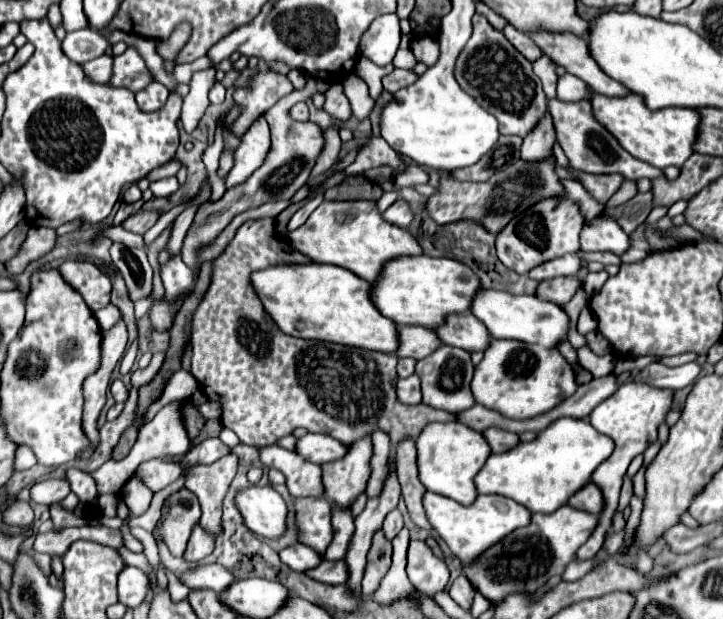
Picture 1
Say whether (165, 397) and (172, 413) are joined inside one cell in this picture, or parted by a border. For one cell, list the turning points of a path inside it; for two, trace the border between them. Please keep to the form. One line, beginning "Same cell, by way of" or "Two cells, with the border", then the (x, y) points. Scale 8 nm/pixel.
Two cells, with the border (139, 431), (146, 424), (149, 424), (154, 419), (154, 416), (156, 416), (156, 414), (166, 404), (169, 404), (170, 402), (179, 399), (185, 401)

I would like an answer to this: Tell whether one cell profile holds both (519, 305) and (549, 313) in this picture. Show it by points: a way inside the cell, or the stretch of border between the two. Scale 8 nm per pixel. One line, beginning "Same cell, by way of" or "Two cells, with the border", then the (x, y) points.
Same cell, by way of (534, 305)

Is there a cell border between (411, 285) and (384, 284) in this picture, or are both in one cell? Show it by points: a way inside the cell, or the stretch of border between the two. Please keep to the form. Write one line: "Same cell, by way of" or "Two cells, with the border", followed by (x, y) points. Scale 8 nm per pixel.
Same cell, by way of (398, 277)

